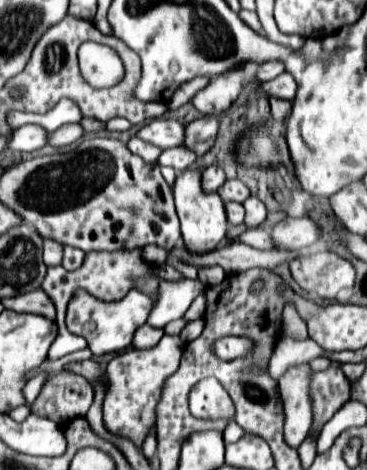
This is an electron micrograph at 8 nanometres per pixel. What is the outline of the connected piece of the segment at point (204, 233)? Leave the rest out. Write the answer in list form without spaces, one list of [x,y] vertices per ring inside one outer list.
[[[189,168],[177,176],[175,186],[173,186],[177,214],[181,216],[181,236],[185,240],[185,248],[191,250],[191,254],[205,254],[205,252],[217,250],[221,242],[225,240],[225,230],[227,230],[225,206],[219,194],[205,194],[201,190],[199,178],[201,178],[201,170]]]

